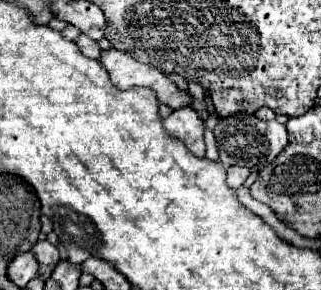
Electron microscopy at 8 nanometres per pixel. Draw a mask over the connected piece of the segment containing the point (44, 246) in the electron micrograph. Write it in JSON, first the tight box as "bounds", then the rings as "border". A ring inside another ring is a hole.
{"bounds":[31,241,61,267],"border":[[[37,241],[37,243],[33,245],[31,253],[35,253],[35,257],[37,257],[37,261],[39,261],[41,265],[51,265],[51,267],[53,267],[53,265],[57,265],[57,263],[61,261],[57,247],[51,245],[49,241]]]}

